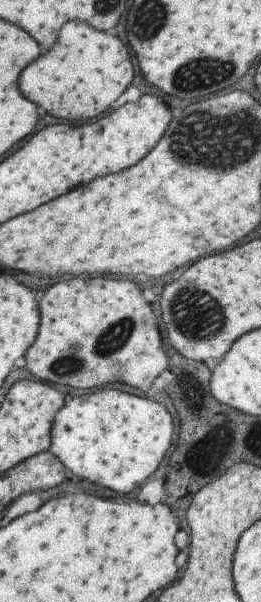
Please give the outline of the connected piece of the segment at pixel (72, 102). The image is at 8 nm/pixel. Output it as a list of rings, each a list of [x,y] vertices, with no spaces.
[[[66,22],[54,46],[30,62],[18,76],[18,90],[26,100],[60,120],[90,120],[106,112],[132,82],[134,68],[124,44],[112,34],[98,32],[84,22]]]

